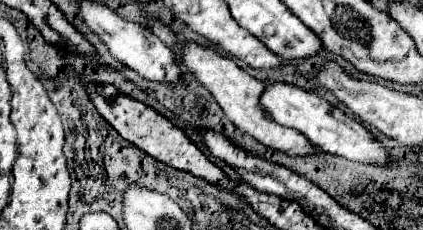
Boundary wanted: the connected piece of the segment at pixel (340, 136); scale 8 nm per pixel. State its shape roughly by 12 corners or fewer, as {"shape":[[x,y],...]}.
{"shape":[[266,82],[262,108],[324,152],[382,166],[388,152],[316,92]]}

